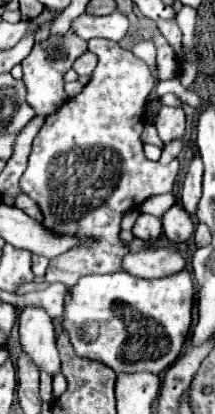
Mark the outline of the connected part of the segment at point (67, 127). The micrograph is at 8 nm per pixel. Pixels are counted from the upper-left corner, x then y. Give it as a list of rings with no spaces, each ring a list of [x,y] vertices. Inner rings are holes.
[[[93,39],[93,41],[89,41],[89,51],[99,57],[99,63],[97,63],[97,67],[95,67],[95,71],[93,71],[91,81],[83,87],[83,91],[81,91],[77,97],[71,97],[69,101],[65,101],[57,113],[53,113],[53,115],[49,115],[49,117],[45,119],[45,125],[41,127],[41,131],[37,133],[37,137],[33,139],[33,151],[31,151],[31,157],[29,157],[29,167],[27,167],[27,171],[23,173],[23,177],[21,177],[21,191],[23,191],[25,195],[29,195],[29,197],[39,205],[39,209],[41,209],[41,213],[43,213],[43,217],[45,217],[45,219],[43,219],[45,229],[49,229],[51,233],[81,237],[81,243],[79,243],[77,247],[69,249],[69,251],[67,251],[65,255],[61,255],[61,257],[51,259],[51,261],[49,261],[49,267],[47,267],[47,273],[45,273],[45,281],[47,281],[47,283],[63,283],[67,289],[73,287],[73,285],[77,285],[77,281],[79,281],[83,275],[115,273],[115,271],[121,269],[121,259],[123,259],[123,255],[129,253],[129,251],[125,249],[125,243],[123,243],[121,237],[119,237],[123,215],[125,215],[129,209],[139,207],[145,199],[149,199],[149,197],[153,197],[153,195],[161,195],[161,193],[173,191],[173,183],[175,183],[180,167],[179,159],[175,159],[172,163],[169,163],[169,165],[161,165],[161,163],[149,161],[149,159],[143,155],[143,143],[141,143],[141,139],[139,139],[139,135],[141,135],[141,123],[143,123],[141,117],[143,117],[143,109],[145,109],[145,103],[147,103],[147,95],[151,93],[151,89],[153,89],[153,85],[155,85],[155,79],[153,79],[153,75],[151,75],[151,71],[149,71],[149,67],[147,67],[147,63],[141,61],[139,57],[135,57],[131,51],[121,49],[117,43],[107,41],[107,39]]]

